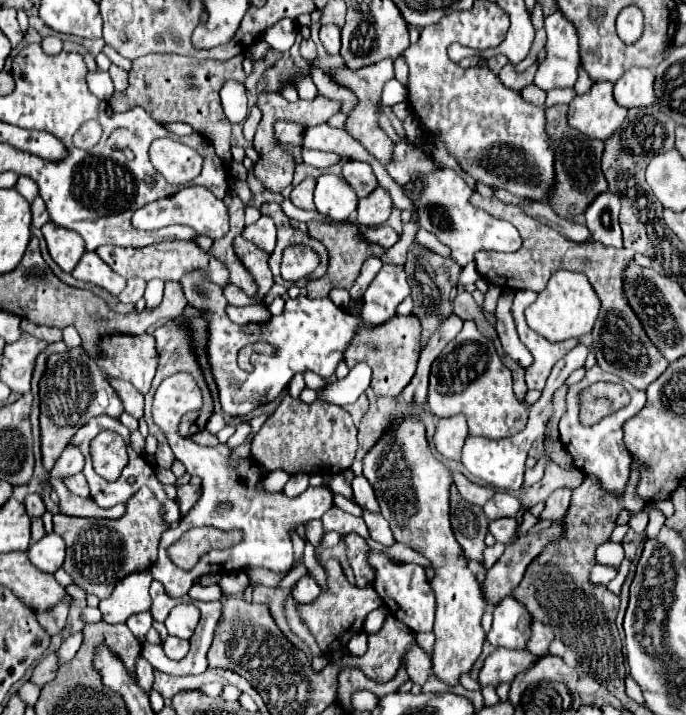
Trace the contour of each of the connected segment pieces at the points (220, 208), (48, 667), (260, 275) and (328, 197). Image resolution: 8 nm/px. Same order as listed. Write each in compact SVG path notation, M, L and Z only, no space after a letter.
M186 185L178 193L166 197L166 199L148 203L132 215L132 225L136 229L152 231L152 229L162 229L164 225L174 225L174 223L188 225L188 227L196 229L198 235L208 235L212 239L220 239L228 233L228 207L224 205L222 199L214 197L206 187Z
M52 651L52 653L48 653L48 655L36 665L36 669L34 669L34 673L32 673L32 681L42 687L46 681L52 681L52 679L56 677L58 667L60 667L60 663L58 663L58 653Z
M236 237L234 241L234 251L240 255L240 261L244 263L244 267L254 275L256 283L258 283L258 295L264 297L268 293L268 289L272 287L272 271L268 267L268 253L258 249L254 243L250 243L244 237Z
M320 175L314 191L318 213L328 215L332 221L346 221L356 211L358 197L354 189L338 175Z

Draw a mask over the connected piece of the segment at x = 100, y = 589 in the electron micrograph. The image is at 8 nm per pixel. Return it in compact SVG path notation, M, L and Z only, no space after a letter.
M142 487L136 495L128 499L128 509L122 519L82 519L82 517L70 517L70 515L54 515L54 533L58 533L66 541L66 563L64 569L68 575L72 575L74 583L82 587L84 591L96 595L98 599L110 597L110 591L122 575L130 575L130 571L138 571L138 567L150 567L158 553L158 541L160 533L168 529L168 525L160 517L160 503L152 493L148 493L148 487Z

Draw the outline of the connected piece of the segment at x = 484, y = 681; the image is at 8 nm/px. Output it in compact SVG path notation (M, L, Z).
M498 647L486 661L480 671L480 685L500 685L500 683L510 683L518 673L526 671L538 657L532 655L528 649L520 651L510 651Z

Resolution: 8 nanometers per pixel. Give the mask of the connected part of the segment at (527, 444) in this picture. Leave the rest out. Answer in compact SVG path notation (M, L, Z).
M576 345L568 355L564 355L552 369L550 377L548 377L548 383L542 391L542 397L530 405L530 413L528 413L528 427L524 431L520 431L518 435L514 437L506 437L506 439L498 439L498 441L492 441L492 439L486 439L486 437L468 437L466 443L464 443L464 449L462 449L462 463L464 467L478 479L482 479L484 483L500 489L500 491L518 491L520 485L522 485L522 477L524 477L524 463L526 463L526 457L528 457L528 451L532 447L532 443L538 439L538 437L544 437L546 433L546 425L552 417L552 397L556 393L558 387L564 385L564 381L568 379L568 375L576 369L580 369L586 361L586 355L588 355L588 349L586 345Z

